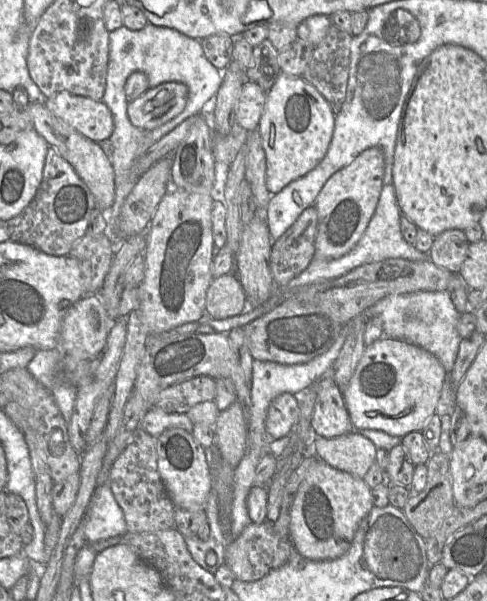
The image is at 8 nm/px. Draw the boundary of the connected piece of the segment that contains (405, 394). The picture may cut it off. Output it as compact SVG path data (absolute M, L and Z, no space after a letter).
M382 336L365 347L352 378L343 390L343 399L355 429L381 430L402 438L412 431L421 432L427 420L436 413L436 406L447 379L448 372L431 352L405 340Z

